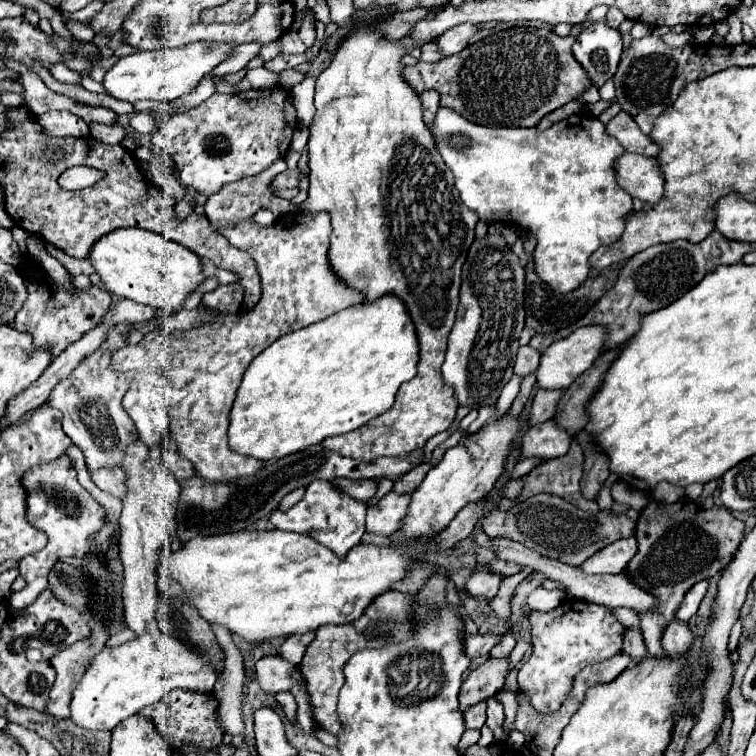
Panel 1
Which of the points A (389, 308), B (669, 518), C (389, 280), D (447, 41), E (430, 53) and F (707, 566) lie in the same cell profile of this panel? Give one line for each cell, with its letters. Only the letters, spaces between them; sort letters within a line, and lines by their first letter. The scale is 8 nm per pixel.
A
B F
C
D
E

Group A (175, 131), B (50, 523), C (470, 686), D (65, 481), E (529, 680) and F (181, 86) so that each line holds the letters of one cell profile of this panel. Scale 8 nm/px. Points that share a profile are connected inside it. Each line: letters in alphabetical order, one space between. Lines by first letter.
A
B D
C
E
F

